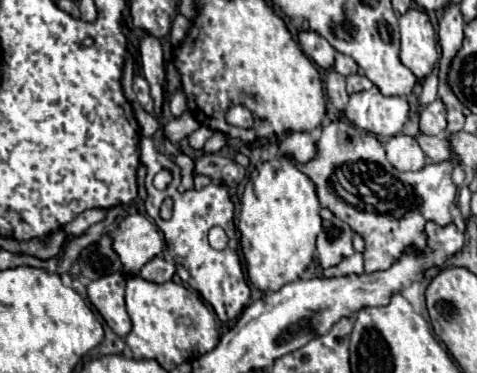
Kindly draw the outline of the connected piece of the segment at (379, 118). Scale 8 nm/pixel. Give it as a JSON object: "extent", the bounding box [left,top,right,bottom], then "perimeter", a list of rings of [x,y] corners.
{"extent":[344,87,408,137],"perimeter":[[[372,87],[350,95],[344,115],[364,131],[392,137],[408,121],[408,103],[406,97],[384,97],[378,87]]]}

